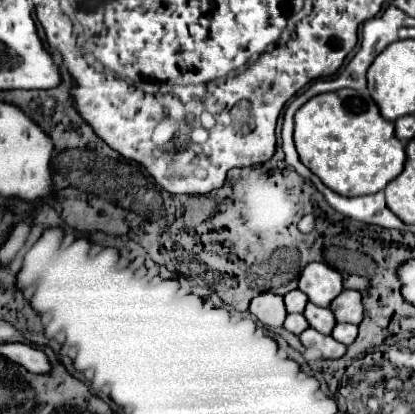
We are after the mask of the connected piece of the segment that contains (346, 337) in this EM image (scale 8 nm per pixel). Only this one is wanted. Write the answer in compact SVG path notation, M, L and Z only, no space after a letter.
M335 325L331 335L335 341L339 341L343 345L351 345L357 337L357 325Z

